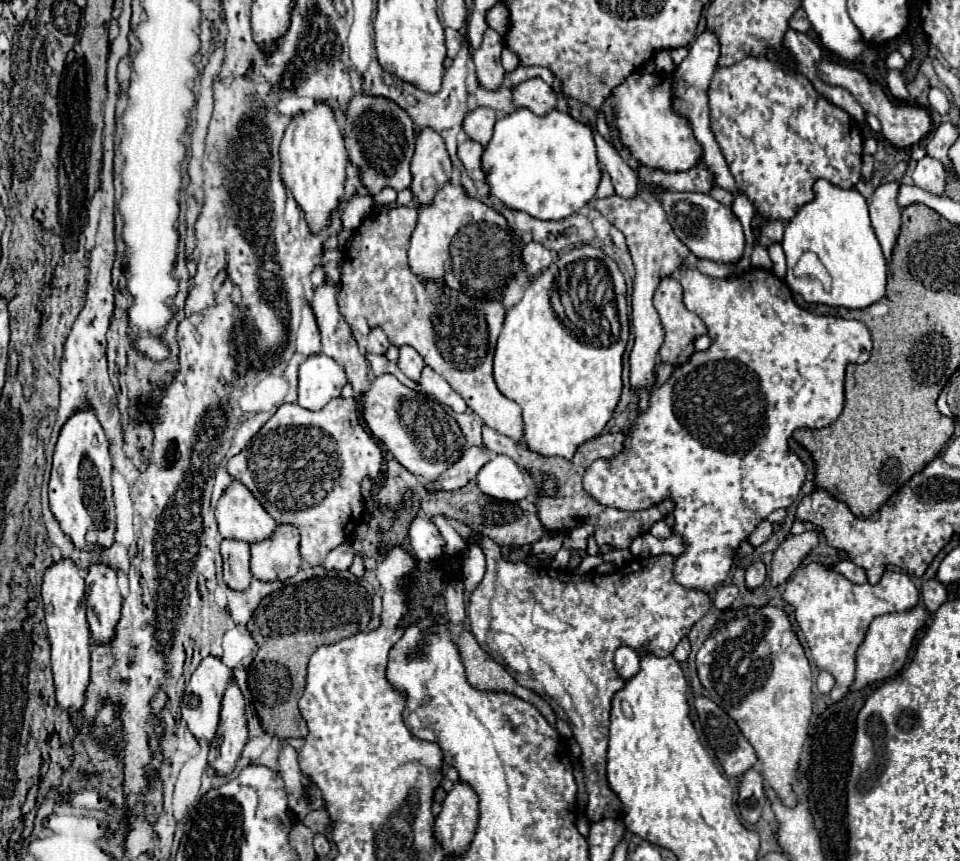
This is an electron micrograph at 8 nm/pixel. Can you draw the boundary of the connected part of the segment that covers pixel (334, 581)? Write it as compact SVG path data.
M312 578L300 584L288 584L286 588L266 596L248 624L252 638L258 644L258 654L248 668L248 688L252 692L252 706L260 720L264 732L272 732L278 738L304 738L308 734L306 722L298 710L298 700L306 686L306 664L312 652L322 644L336 644L358 632L364 632L370 622L370 594L358 582L344 578Z

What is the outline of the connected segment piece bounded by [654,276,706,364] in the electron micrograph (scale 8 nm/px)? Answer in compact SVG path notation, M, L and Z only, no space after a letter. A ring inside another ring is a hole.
M666 276L660 282L660 286L658 286L656 294L654 294L654 306L656 306L658 314L660 314L662 326L666 330L666 340L664 340L662 348L660 348L662 362L668 362L668 364L684 364L694 354L694 340L698 336L702 336L702 334L706 334L704 322L694 312L690 312L684 306L684 302L682 302L682 286L672 276Z

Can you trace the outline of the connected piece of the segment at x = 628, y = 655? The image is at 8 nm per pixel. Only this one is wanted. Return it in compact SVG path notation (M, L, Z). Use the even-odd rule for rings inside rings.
M620 646L614 652L614 666L618 670L618 674L628 680L632 676L636 676L636 670L640 670L640 658L636 654L636 650L632 650L630 646Z

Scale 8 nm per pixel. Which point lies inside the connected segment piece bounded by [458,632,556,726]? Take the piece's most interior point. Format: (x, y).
(484, 674)

